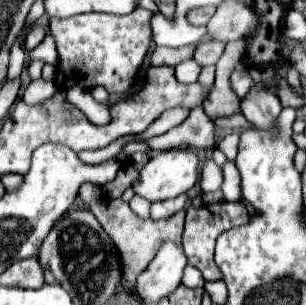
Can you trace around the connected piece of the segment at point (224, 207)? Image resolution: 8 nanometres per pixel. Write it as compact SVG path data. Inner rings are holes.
M216 203L216 205L204 205L200 209L194 209L194 207L188 207L186 211L186 225L184 225L184 235L182 235L182 245L184 245L184 251L188 255L188 263L196 269L202 271L204 279L206 281L216 281L220 279L220 271L216 269L216 263L214 263L214 245L216 245L216 239L220 233L224 233L226 229L232 229L232 227L238 227L238 225L244 225L248 223L248 209L244 203Z

